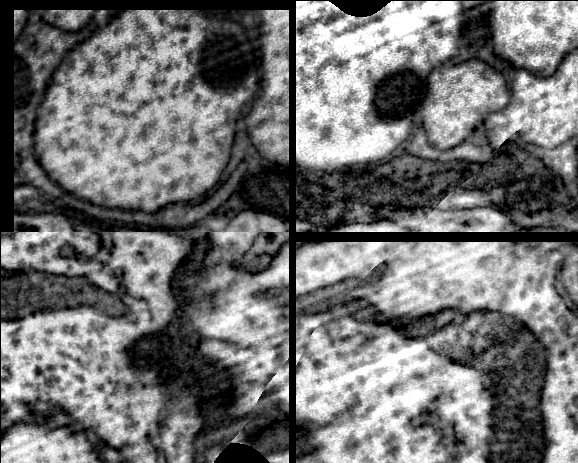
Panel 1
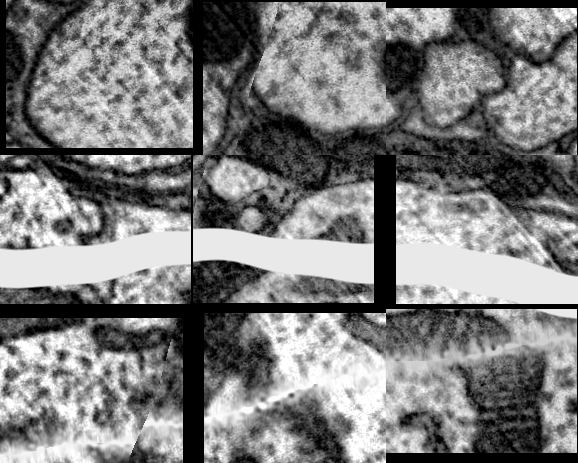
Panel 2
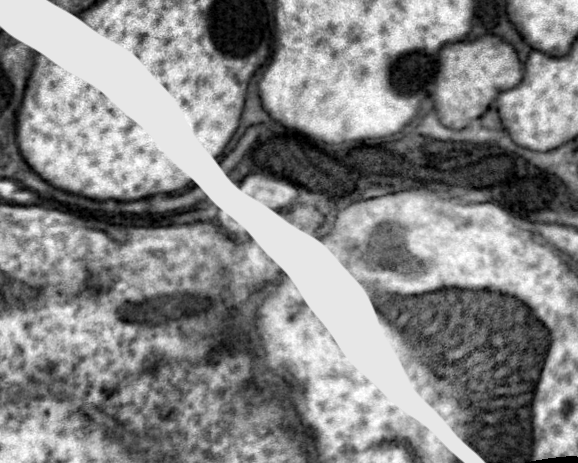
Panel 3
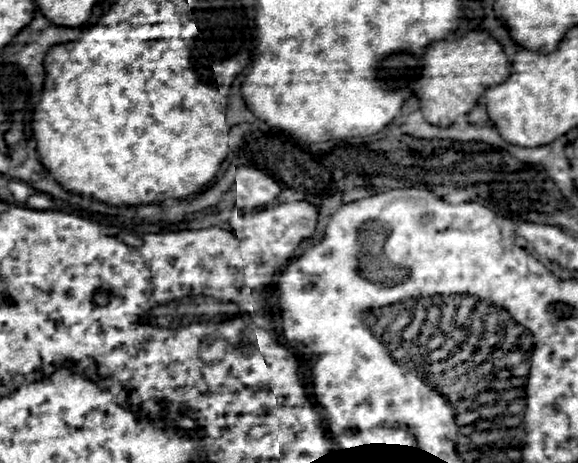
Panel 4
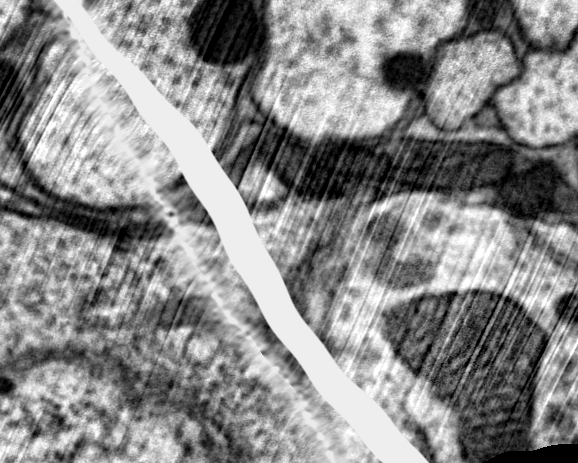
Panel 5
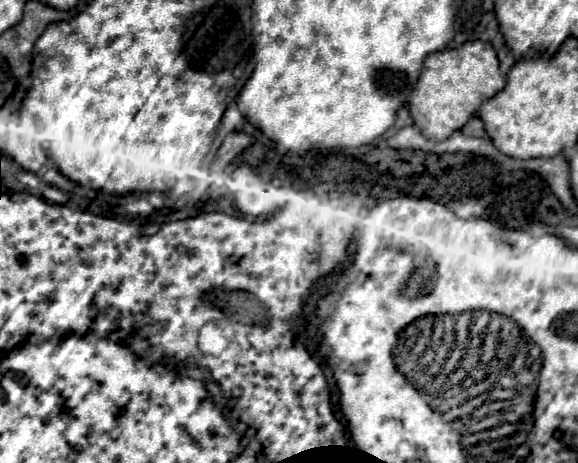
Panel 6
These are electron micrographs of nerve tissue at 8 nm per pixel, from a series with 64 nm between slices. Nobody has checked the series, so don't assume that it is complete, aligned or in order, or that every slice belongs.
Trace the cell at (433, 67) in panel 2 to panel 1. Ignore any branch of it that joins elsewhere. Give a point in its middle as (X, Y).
(459, 97)

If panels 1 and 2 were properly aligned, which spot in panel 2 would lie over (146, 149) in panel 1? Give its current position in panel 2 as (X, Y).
(137, 112)

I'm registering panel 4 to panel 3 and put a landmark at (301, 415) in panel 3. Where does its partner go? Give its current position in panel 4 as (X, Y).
(308, 391)

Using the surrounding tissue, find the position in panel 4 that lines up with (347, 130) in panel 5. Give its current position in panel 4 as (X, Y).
(342, 126)

